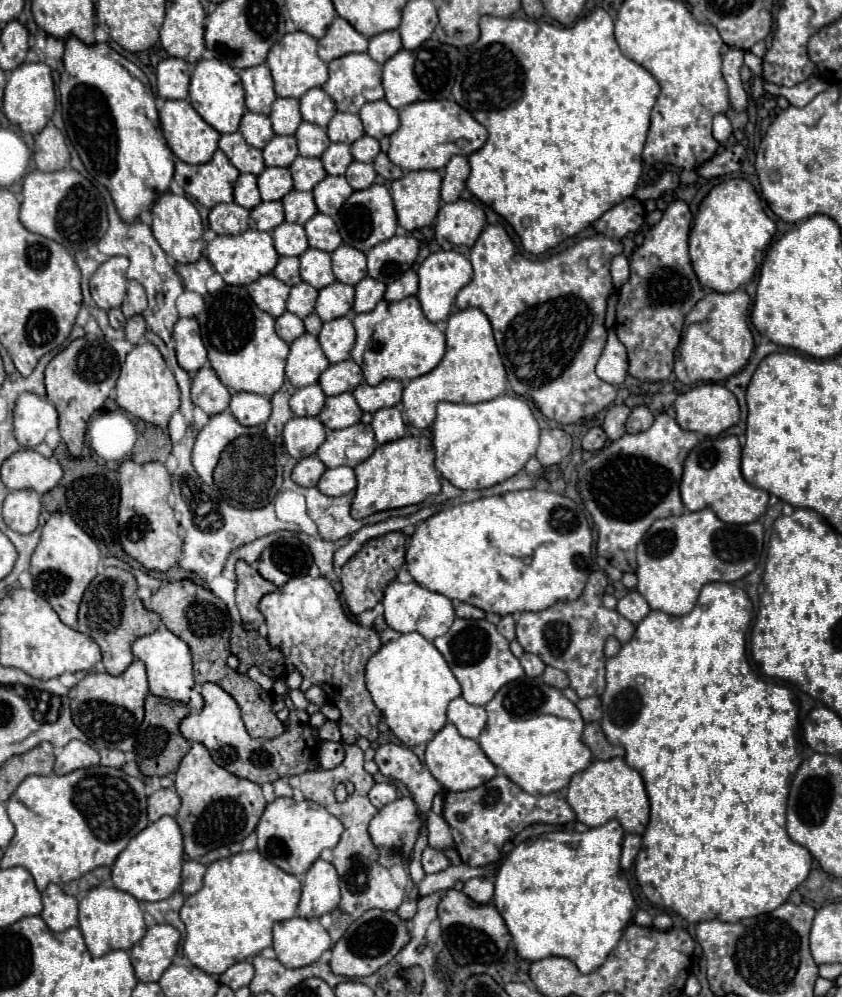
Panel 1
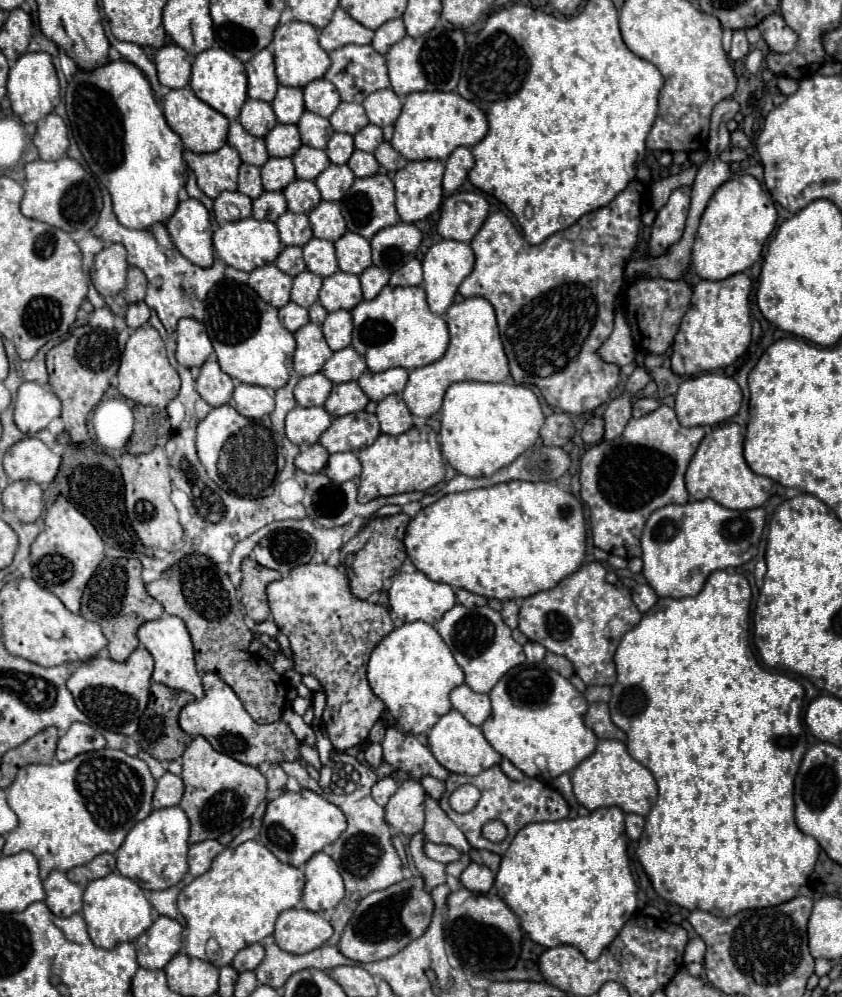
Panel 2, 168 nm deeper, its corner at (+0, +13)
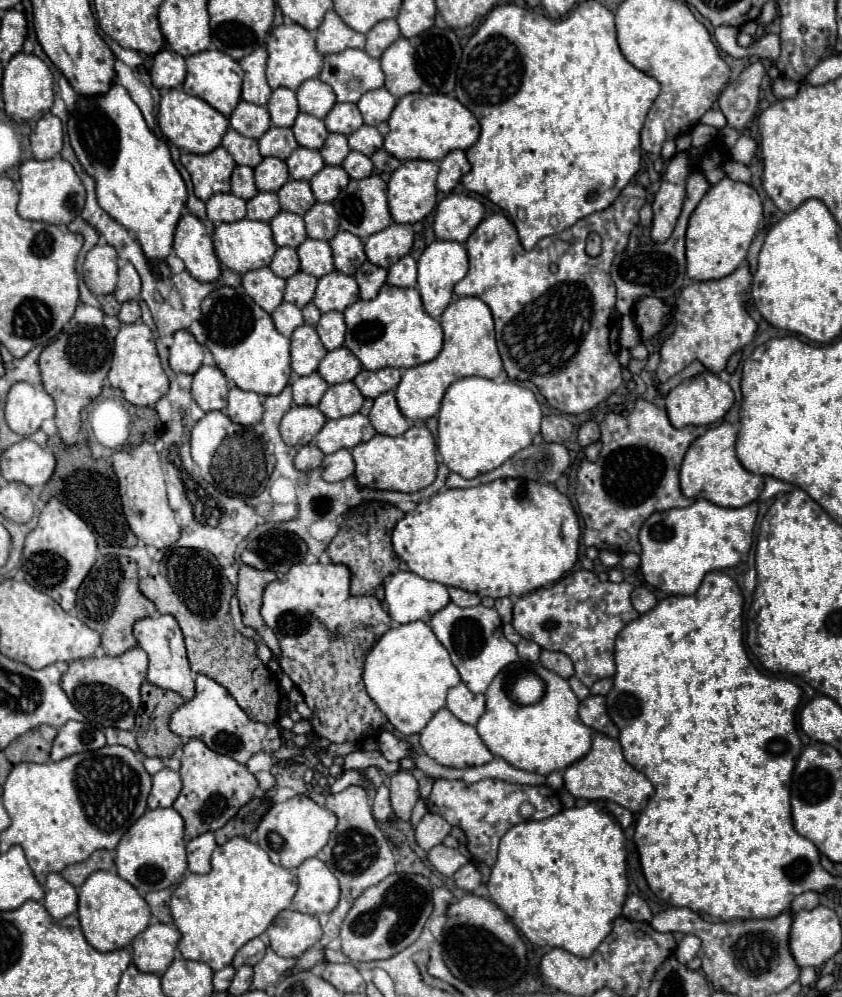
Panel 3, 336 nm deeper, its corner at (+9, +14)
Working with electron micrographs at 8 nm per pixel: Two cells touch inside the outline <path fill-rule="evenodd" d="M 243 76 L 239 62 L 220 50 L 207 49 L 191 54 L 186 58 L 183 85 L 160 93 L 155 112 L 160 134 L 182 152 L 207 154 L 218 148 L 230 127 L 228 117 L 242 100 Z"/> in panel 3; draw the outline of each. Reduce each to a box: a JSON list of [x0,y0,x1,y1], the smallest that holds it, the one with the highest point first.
[[181,49,244,117],[155,87,229,154]]

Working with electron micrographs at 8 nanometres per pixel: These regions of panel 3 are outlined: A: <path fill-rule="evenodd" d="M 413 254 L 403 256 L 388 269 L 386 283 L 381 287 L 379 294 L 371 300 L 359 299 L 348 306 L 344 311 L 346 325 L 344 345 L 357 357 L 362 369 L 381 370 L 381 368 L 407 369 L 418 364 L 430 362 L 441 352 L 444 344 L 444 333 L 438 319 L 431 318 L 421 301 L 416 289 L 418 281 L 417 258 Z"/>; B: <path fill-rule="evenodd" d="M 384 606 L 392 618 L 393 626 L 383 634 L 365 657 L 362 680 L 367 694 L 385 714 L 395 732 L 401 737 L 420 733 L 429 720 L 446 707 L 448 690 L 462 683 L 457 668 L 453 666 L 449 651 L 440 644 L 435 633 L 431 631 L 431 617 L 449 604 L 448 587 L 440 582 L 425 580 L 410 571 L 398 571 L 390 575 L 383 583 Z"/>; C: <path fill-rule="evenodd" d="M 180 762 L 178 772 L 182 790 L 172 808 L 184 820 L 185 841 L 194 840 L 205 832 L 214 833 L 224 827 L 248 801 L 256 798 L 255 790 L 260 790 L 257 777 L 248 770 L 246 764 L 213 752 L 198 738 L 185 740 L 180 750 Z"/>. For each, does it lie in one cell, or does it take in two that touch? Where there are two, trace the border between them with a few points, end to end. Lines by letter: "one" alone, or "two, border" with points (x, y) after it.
A: two, border (386, 283), (401, 286), (415, 287)
B: two, border (393, 624), (406, 623), (416, 619), (421, 619), (428, 624)
C: one

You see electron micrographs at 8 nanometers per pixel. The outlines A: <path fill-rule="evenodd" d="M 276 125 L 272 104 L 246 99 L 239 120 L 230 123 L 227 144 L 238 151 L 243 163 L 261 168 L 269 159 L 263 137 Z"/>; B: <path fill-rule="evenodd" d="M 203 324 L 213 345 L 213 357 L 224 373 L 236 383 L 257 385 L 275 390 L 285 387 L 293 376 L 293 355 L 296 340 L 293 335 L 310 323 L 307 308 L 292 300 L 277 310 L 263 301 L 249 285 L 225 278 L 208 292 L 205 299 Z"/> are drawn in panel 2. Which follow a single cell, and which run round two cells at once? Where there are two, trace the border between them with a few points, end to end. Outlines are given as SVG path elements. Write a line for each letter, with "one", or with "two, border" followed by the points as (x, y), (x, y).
A: two, border (239, 120), (239, 124), (245, 130), (254, 136), (262, 138)
B: two, border (279, 310), (278, 318), (281, 324), (292, 334)

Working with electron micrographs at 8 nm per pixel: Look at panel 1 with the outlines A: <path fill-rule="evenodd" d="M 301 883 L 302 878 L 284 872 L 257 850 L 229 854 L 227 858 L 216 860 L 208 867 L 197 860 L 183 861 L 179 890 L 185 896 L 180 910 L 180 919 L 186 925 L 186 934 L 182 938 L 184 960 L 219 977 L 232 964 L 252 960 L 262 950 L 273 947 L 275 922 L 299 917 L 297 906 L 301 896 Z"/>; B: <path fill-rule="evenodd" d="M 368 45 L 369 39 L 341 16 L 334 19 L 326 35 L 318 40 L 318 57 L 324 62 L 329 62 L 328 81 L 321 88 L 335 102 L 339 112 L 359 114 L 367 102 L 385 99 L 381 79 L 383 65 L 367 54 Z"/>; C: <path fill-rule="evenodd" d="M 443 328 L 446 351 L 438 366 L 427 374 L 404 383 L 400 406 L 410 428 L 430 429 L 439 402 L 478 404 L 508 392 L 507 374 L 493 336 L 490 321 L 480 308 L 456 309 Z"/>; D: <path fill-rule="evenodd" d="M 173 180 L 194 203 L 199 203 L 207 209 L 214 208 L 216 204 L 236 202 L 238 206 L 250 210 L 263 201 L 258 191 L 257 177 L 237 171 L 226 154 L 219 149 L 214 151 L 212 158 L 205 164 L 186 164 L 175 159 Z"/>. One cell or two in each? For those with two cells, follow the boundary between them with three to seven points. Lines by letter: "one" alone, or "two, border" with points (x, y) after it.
A: two, border (206, 867), (202, 876), (202, 884), (193, 893), (185, 897)
B: two, border (366, 52), (351, 51), (335, 57), (329, 62)
C: one
D: two, border (241, 173), (235, 179), (232, 189), (233, 201)

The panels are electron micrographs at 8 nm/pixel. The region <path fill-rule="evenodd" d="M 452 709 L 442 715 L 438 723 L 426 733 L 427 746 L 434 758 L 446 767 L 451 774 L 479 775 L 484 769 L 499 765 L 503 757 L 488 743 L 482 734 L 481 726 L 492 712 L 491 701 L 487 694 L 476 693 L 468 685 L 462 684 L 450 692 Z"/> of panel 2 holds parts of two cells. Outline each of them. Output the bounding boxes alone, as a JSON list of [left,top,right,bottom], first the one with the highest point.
[[450,684,492,726],[426,708,503,775]]

